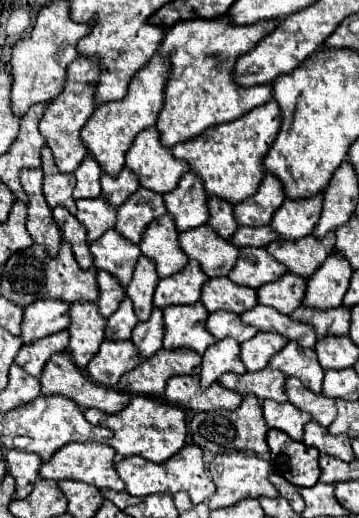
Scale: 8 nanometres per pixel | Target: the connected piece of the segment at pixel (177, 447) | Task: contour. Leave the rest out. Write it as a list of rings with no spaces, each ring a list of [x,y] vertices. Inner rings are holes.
[[[135,395],[123,411],[113,413],[113,415],[107,415],[97,409],[87,409],[85,419],[93,425],[111,429],[113,437],[109,439],[109,445],[123,457],[139,455],[139,457],[145,457],[145,459],[157,461],[157,463],[163,463],[163,461],[171,459],[177,451],[181,451],[183,449],[183,431],[187,435],[187,429],[183,425],[185,413],[179,407],[157,401],[157,399],[145,399],[141,395]]]

